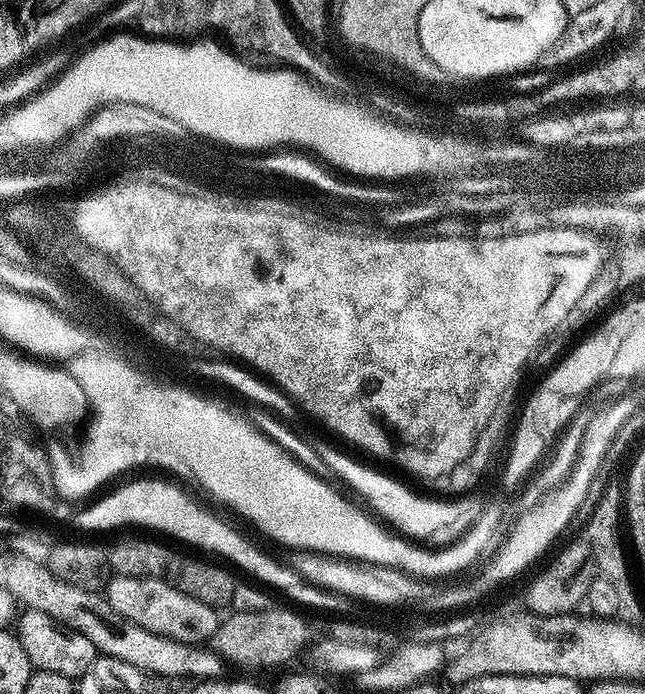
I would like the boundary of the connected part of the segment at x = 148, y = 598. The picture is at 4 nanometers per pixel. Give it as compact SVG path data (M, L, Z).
M113 575L107 581L106 598L122 618L130 618L130 622L138 622L142 630L150 630L154 634L162 634L166 638L174 638L187 644L204 644L215 637L220 629L222 616L219 611L206 602L198 602L198 598L190 598L190 594L167 587L163 580L154 578L130 578Z

